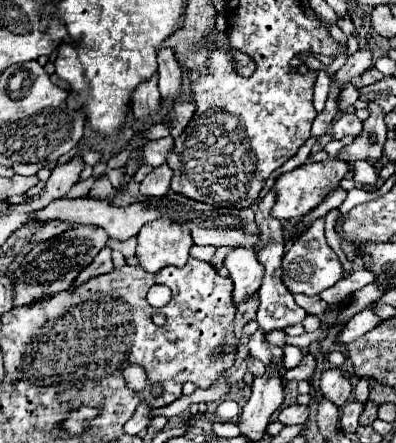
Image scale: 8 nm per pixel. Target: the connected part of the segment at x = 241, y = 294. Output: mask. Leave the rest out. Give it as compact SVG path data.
M238 250L230 252L224 258L224 266L230 272L234 282L234 302L240 304L246 296L256 294L264 276L264 268L258 262L258 254L254 250Z

